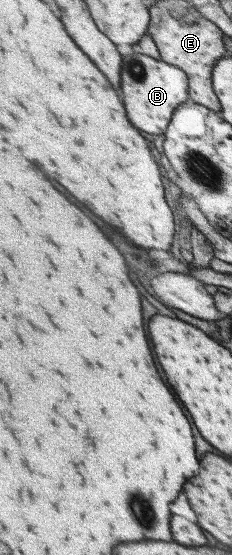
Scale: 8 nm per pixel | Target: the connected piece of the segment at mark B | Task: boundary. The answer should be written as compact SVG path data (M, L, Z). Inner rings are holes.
M116 44L119 54L123 56L121 70L123 100L131 114L131 122L139 130L156 136L165 135L171 124L174 113L190 99L190 81L188 74L174 63L153 58L147 54L137 54L130 44Z

